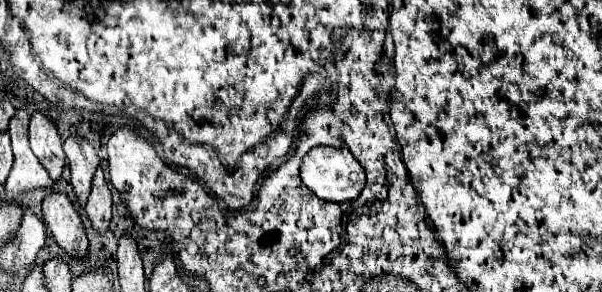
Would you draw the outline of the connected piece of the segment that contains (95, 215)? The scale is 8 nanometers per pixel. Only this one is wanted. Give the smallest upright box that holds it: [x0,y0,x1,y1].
[85,169,111,233]

